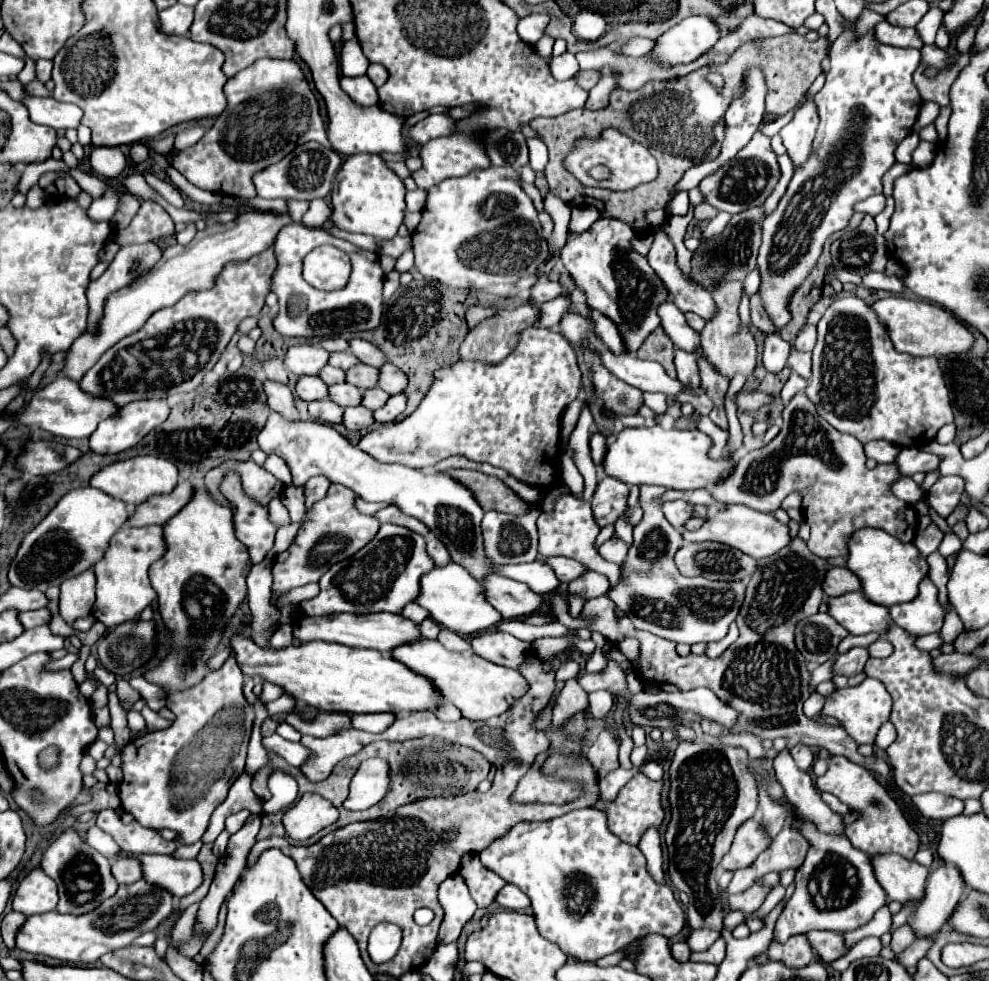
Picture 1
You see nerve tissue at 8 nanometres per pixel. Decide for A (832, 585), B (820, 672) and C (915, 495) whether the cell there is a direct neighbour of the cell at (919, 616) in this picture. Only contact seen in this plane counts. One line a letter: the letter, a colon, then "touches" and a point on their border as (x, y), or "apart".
A: apart
B: apart
C: apart

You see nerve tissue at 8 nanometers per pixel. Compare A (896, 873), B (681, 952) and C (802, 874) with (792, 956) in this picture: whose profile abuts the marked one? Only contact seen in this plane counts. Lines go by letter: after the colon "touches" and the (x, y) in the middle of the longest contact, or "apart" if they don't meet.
A: apart
B: apart
C: touches (788, 938)

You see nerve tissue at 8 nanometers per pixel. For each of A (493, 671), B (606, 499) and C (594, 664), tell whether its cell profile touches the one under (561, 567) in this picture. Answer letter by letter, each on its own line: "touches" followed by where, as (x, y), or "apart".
A: apart
B: apart
C: apart

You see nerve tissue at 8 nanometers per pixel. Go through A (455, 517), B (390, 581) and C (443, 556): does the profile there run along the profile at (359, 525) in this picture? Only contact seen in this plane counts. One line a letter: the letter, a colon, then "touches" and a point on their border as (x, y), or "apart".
A: touches (348, 487)
B: touches (351, 556)
C: apart

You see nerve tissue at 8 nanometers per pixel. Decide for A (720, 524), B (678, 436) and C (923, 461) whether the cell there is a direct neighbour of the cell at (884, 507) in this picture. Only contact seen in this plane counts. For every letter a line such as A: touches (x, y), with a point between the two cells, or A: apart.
A: touches (750, 507)
B: touches (726, 476)
C: touches (898, 467)

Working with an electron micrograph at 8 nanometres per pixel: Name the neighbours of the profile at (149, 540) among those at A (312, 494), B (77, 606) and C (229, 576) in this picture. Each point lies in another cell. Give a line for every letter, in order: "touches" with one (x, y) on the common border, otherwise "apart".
A: apart
B: touches (95, 589)
C: touches (154, 562)

